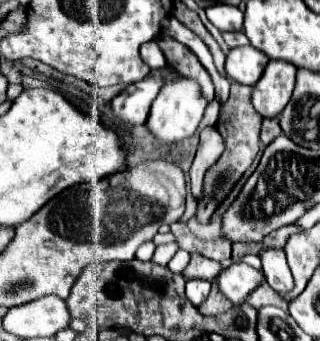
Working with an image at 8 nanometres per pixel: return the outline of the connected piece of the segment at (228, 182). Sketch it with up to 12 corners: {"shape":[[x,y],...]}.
{"shape":[[230,88],[216,130],[226,150],[206,172],[196,218],[212,212],[260,150],[252,88]]}

